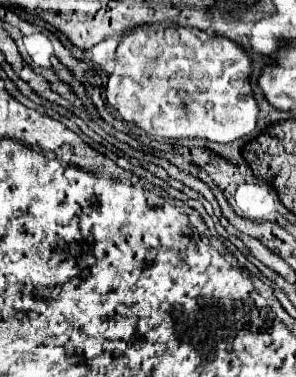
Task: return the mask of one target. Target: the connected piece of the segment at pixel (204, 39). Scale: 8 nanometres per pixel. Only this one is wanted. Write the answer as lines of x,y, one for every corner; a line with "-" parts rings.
142,25
122,39
106,99
124,121
164,139
202,137
230,143
246,137
258,123
258,103
250,85
252,59
236,41
196,29

